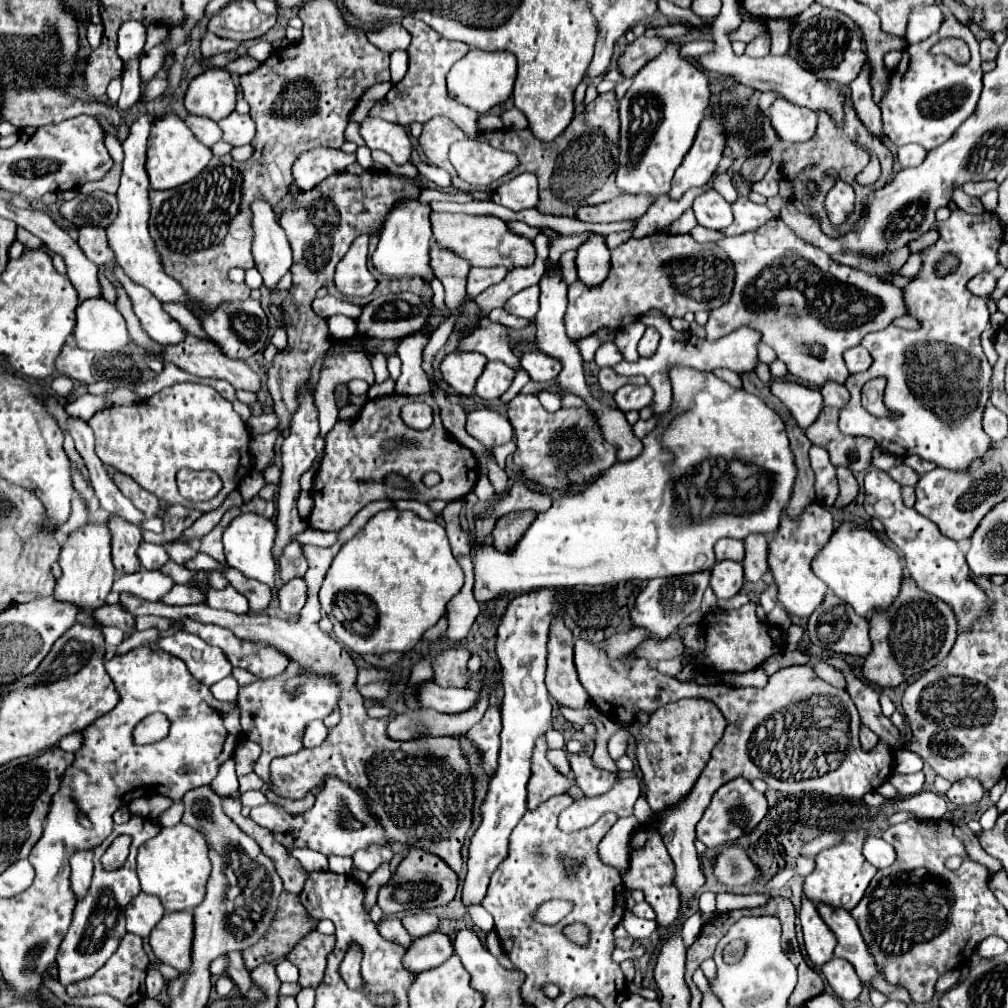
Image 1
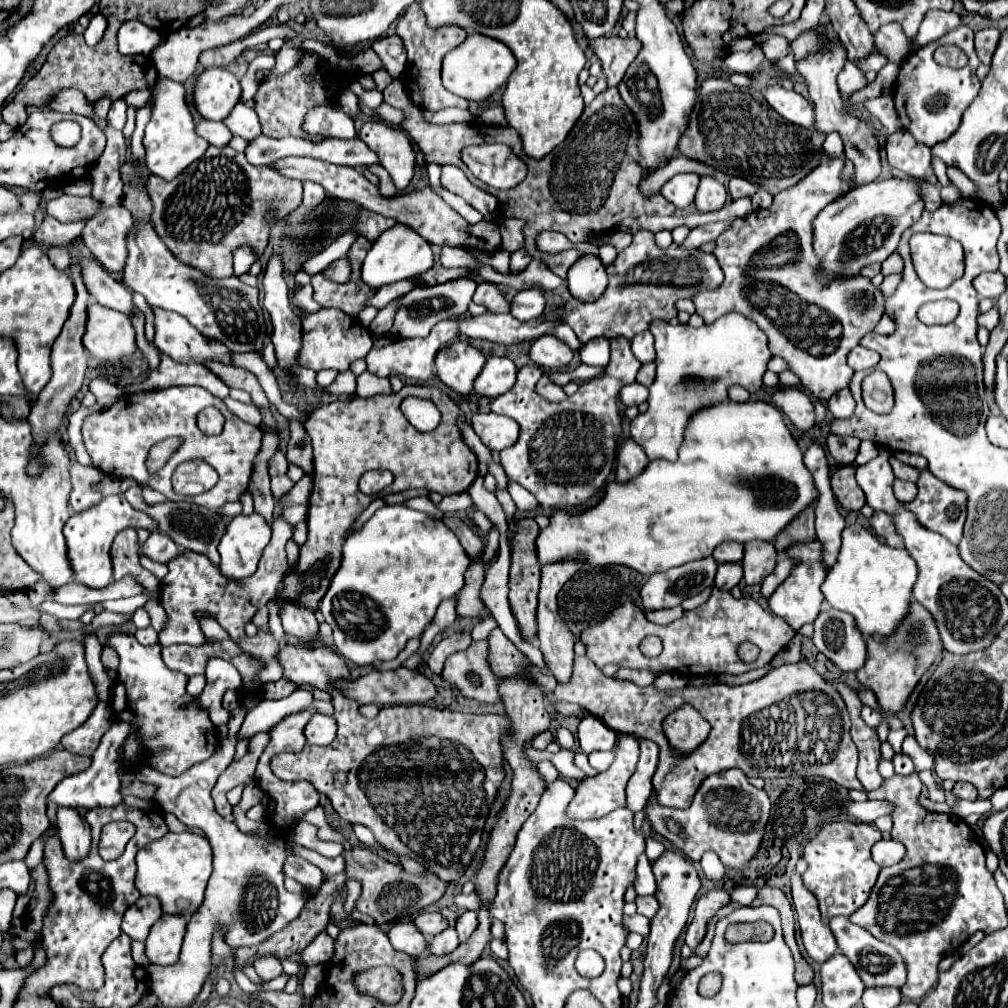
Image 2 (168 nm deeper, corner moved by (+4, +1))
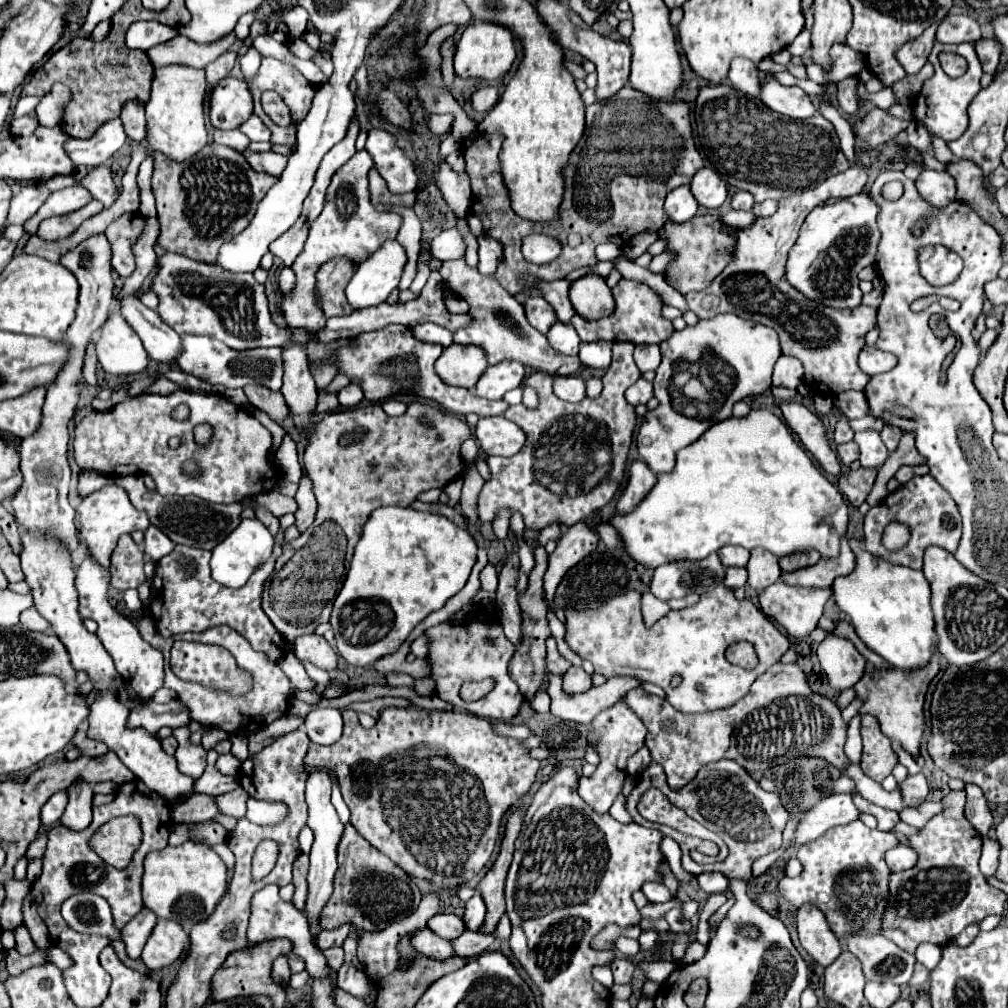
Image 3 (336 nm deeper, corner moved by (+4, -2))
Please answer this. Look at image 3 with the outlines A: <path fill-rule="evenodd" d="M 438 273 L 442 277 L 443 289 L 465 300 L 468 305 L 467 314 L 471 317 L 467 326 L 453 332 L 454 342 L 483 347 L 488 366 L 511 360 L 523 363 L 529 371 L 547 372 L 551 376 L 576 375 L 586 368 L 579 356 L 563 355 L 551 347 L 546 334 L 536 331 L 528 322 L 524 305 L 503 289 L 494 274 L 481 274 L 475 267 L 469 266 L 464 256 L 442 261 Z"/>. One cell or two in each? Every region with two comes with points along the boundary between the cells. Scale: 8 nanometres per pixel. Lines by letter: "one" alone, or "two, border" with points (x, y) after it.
A: one

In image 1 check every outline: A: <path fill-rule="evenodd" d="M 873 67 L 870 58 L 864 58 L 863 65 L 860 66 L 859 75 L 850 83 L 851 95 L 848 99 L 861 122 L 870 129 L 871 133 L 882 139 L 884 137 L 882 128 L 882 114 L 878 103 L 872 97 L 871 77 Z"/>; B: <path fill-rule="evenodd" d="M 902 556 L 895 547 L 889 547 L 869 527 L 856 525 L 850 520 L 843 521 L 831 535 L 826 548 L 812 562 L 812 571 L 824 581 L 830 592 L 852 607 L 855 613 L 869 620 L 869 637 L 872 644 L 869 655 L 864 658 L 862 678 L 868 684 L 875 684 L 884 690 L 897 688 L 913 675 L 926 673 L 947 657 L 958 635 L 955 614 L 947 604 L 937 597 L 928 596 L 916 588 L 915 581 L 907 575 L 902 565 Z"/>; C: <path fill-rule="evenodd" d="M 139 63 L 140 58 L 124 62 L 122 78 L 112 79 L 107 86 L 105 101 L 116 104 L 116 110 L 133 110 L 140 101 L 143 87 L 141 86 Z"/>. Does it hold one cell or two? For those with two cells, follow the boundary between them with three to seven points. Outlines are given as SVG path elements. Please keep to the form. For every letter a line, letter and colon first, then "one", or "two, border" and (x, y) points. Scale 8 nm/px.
A: one
B: two, border (906, 575), (901, 580), (901, 587), (890, 606), (874, 611), (866, 618)
C: two, border (121, 79), (121, 91), (116, 104)

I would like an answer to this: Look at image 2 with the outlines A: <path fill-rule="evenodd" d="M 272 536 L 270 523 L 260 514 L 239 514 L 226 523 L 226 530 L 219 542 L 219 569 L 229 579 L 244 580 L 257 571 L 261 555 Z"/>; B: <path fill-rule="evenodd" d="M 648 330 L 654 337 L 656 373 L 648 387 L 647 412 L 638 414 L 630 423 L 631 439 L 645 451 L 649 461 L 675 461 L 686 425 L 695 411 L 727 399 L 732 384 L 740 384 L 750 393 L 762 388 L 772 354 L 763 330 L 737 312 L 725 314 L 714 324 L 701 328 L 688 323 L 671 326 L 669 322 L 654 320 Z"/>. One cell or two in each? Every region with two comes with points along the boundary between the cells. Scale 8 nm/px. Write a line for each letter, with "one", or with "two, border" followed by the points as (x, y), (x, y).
A: one
B: one

